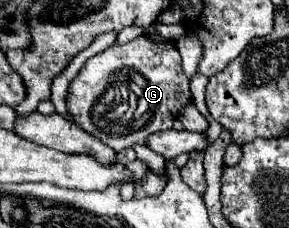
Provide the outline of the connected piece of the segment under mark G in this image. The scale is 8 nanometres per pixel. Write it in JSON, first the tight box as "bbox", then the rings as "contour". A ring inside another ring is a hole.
{"bbox":[66,37,194,153],"contour":[[[136,37],[134,41],[130,41],[126,45],[116,45],[116,47],[110,47],[94,57],[90,57],[68,87],[66,107],[68,107],[72,121],[76,121],[78,127],[82,127],[92,137],[100,139],[104,145],[112,147],[116,153],[122,153],[124,149],[128,149],[136,143],[146,145],[148,135],[172,127],[172,121],[178,117],[178,113],[194,101],[188,85],[190,85],[190,81],[182,73],[180,53],[172,43],[160,47],[160,45],[154,45],[152,41],[148,41],[146,37]],[[110,103],[114,103],[114,107],[110,111],[106,111],[106,105],[110,105]]]}

